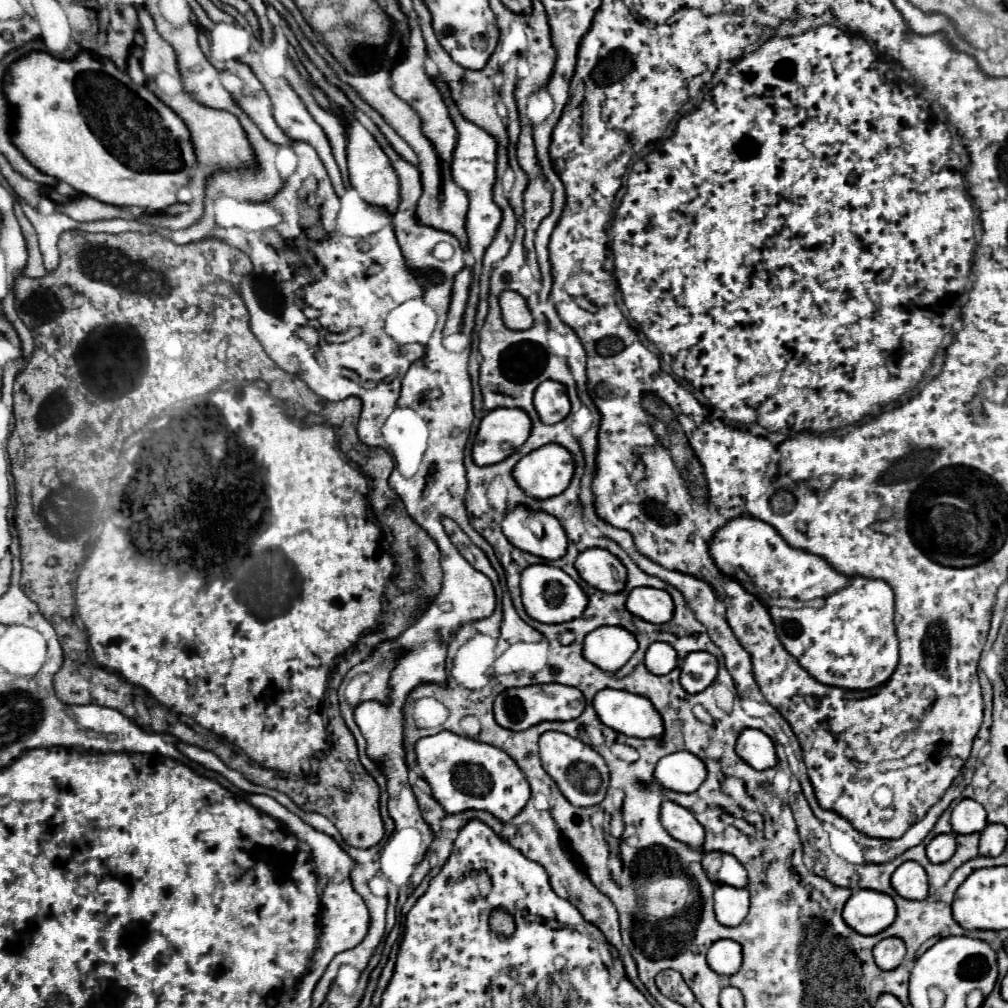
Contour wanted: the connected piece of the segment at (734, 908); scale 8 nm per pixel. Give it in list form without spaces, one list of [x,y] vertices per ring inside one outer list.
[[[718,884],[714,892],[714,912],[716,920],[724,926],[738,926],[748,914],[750,896],[746,888],[734,888],[728,884]]]

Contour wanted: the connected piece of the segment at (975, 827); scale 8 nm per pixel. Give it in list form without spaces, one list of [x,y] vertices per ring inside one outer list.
[[[964,798],[952,810],[952,830],[956,834],[974,834],[986,828],[986,810],[976,800]]]

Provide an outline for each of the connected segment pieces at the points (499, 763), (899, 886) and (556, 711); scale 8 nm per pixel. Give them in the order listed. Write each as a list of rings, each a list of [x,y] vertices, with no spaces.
[[[442,730],[434,736],[418,740],[416,756],[426,782],[448,814],[458,814],[464,810],[486,810],[498,820],[508,822],[530,800],[530,786],[524,772],[510,756],[506,756],[506,752],[490,744]]]
[[[904,862],[892,876],[894,890],[908,900],[928,898],[928,876],[918,862]]]
[[[538,684],[524,688],[510,688],[502,692],[494,702],[494,718],[508,730],[528,730],[542,722],[566,722],[576,720],[586,708],[584,694],[574,686],[564,684]]]

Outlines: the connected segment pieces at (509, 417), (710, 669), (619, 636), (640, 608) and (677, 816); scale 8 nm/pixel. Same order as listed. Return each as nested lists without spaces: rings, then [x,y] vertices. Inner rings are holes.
[[[496,408],[488,412],[474,440],[472,460],[478,466],[504,462],[532,432],[532,418],[520,408]]]
[[[692,652],[682,662],[680,684],[688,694],[698,694],[706,690],[718,674],[718,662],[708,652]]]
[[[622,626],[596,628],[584,640],[584,656],[606,672],[620,670],[636,648],[636,636]]]
[[[648,586],[634,588],[628,596],[626,606],[630,608],[630,612],[634,612],[634,616],[650,620],[654,624],[670,622],[674,616],[672,596],[666,590],[658,588],[648,588]]]
[[[666,800],[662,804],[660,822],[672,838],[676,838],[692,848],[698,848],[704,842],[702,824],[694,818],[694,814],[690,810],[686,810],[684,806],[680,806],[672,800]]]

